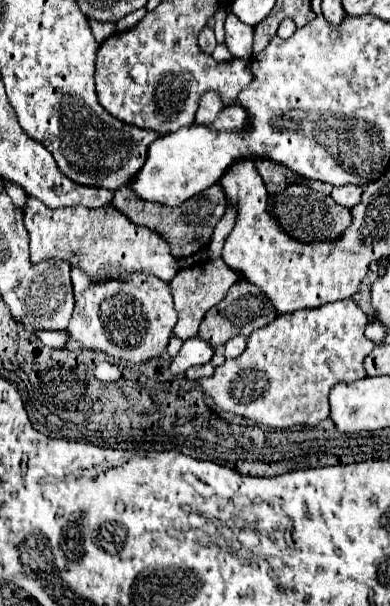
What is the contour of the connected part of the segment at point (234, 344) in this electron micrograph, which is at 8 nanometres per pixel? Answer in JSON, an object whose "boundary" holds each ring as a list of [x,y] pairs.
{"boundary":[[[241,336],[231,338],[231,340],[223,346],[223,354],[225,354],[225,358],[237,358],[243,350],[245,350],[245,338],[241,338]]]}

